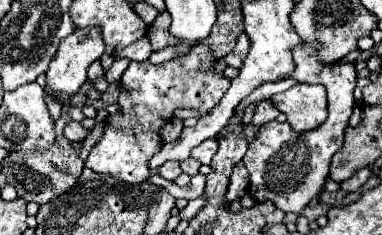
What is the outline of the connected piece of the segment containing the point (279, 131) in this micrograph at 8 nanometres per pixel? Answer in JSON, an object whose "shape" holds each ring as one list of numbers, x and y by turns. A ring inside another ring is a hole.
{"shape":[[303,43,301,49,295,49,295,73,290,75,300,83,325,85,327,87,327,99,329,99,329,115,323,125,309,133,293,133,293,129,287,123,271,121,265,123,259,129,257,139,249,145,243,163,249,171,249,195,255,201,271,201,275,207,279,207,285,213,297,213,301,215,303,209,309,205,309,201,321,193,327,173,329,173,329,161,331,157,341,149,343,145,343,131,347,127,347,121,351,117,355,99,355,65,353,63,337,63,337,65,325,65,317,61,317,45]]}

